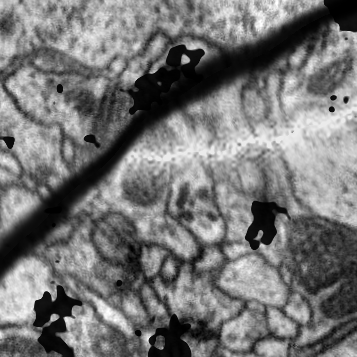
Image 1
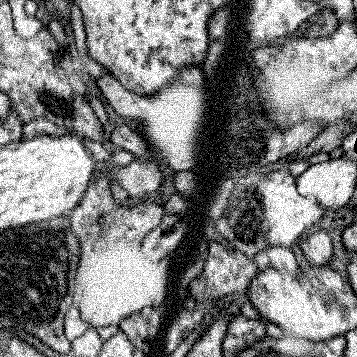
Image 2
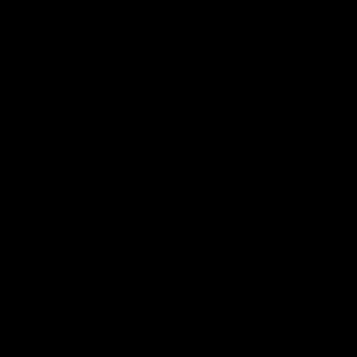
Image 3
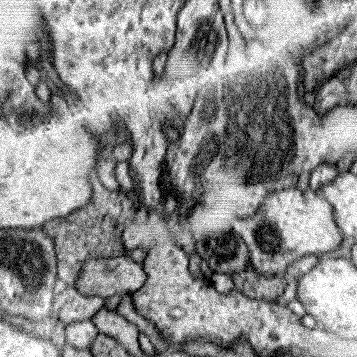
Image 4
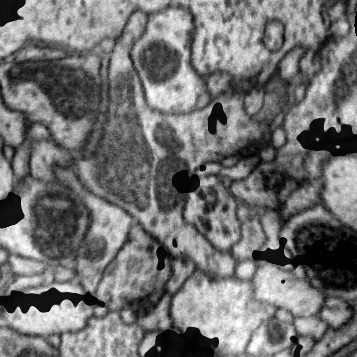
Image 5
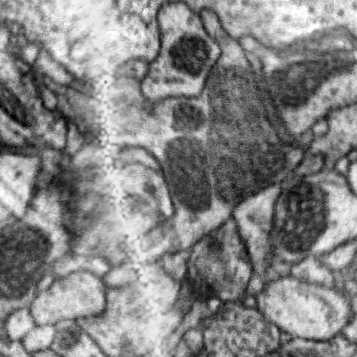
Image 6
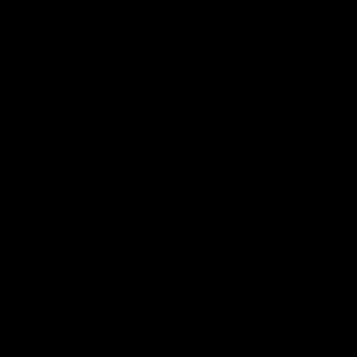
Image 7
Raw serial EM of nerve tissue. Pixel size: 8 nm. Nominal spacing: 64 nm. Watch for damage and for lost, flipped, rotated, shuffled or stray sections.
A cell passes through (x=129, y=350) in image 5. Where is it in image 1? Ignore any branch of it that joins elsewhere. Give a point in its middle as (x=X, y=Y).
(x=77, y=327)

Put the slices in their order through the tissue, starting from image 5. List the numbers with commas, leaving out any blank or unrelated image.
5, 6, 1, 2, 4

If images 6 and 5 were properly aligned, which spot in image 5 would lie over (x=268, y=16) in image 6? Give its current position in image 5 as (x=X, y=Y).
(x=88, y=21)

